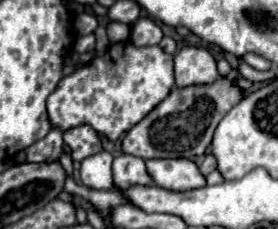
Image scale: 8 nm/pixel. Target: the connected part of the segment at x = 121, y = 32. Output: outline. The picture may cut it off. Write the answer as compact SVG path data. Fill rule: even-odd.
M108 23L106 25L106 33L108 33L110 43L120 43L120 41L126 41L128 39L130 27L124 25L124 23Z

